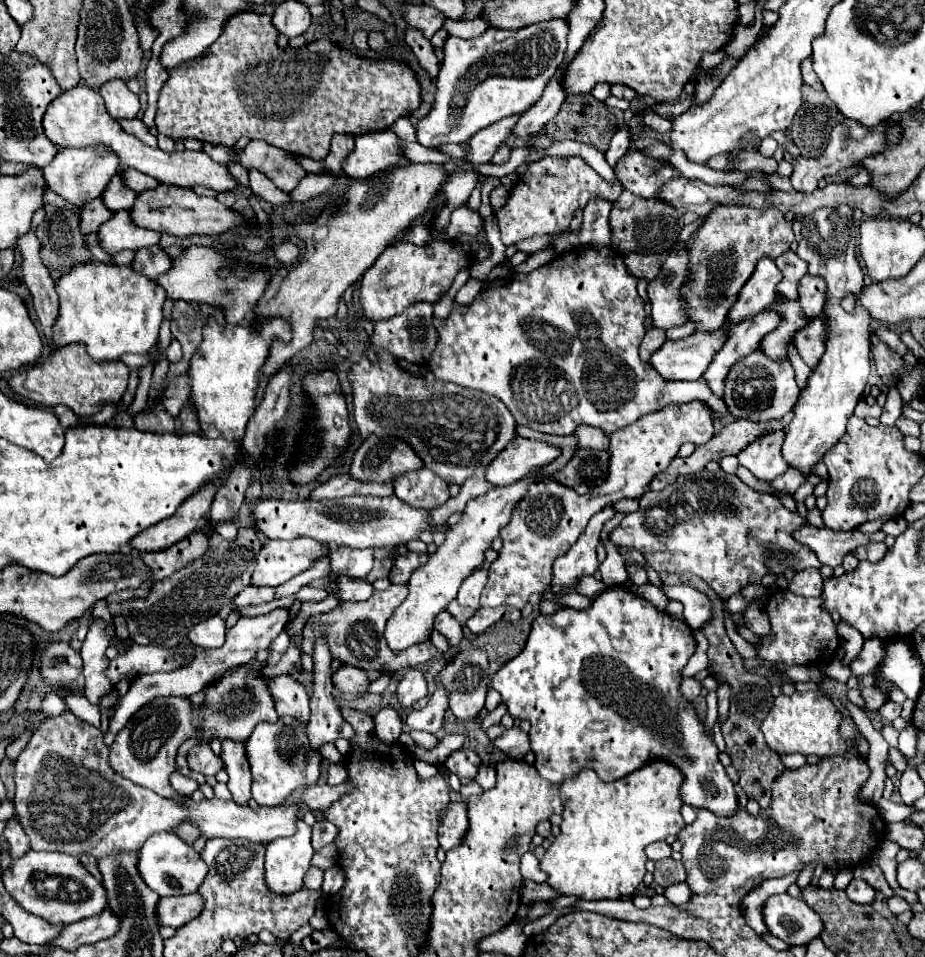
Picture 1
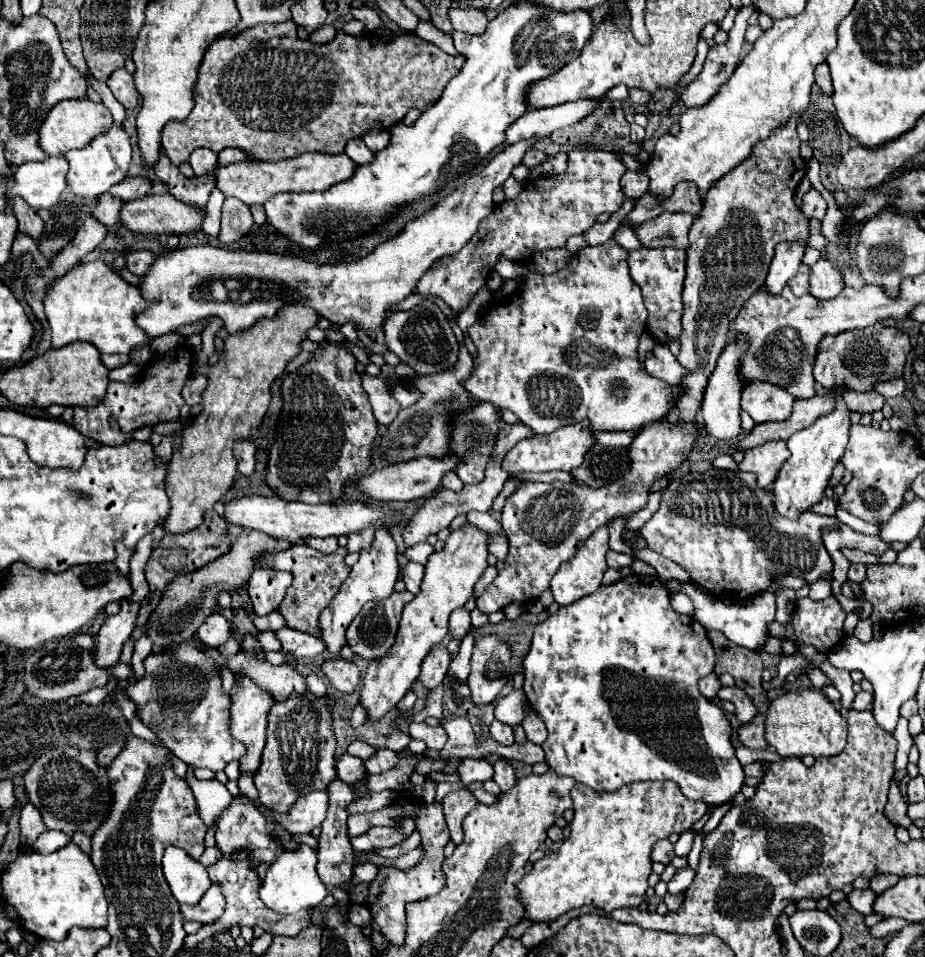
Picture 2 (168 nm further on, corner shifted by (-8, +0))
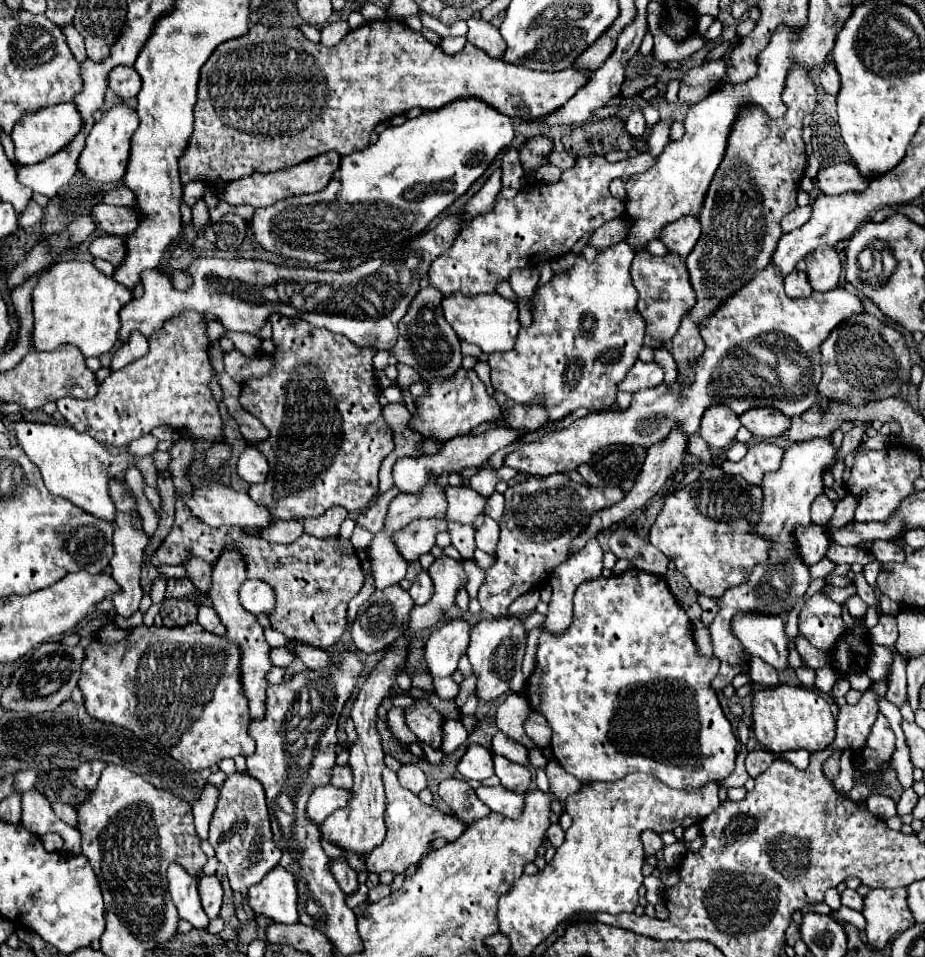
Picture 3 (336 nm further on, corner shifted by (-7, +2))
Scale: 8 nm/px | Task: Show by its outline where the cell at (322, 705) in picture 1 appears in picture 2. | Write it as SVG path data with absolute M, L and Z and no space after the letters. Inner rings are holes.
M376 531L376 537L372 541L372 547L368 551L360 553L358 563L352 567L348 579L342 583L338 595L332 599L332 603L320 613L320 637L326 643L326 651L336 657L340 655L340 649L344 647L344 631L354 621L354 617L360 613L360 609L372 601L372 599L384 599L392 593L394 583L398 579L398 561L396 561L396 543L390 535L390 531Z

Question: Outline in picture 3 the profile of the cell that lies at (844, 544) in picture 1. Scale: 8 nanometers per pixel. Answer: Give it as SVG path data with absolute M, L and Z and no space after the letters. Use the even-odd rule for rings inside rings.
M875 541L871 547L871 553L879 563L893 563L893 561L905 561L905 551L889 541Z

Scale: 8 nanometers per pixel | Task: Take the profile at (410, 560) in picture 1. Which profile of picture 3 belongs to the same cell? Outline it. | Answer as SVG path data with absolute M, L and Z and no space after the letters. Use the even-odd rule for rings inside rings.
M425 571L419 573L413 587L409 589L409 593L411 593L415 605L425 605L433 595L433 581L431 581L429 573L425 573Z

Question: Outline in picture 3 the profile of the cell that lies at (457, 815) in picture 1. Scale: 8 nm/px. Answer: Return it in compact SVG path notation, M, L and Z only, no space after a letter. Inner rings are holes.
M445 779L439 783L439 797L449 805L449 809L465 823L473 823L487 817L491 809L479 801L473 787L461 779Z

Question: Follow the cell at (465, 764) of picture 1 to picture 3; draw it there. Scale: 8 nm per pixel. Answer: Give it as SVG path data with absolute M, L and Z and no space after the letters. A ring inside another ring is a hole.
M471 745L467 749L467 753L461 757L457 771L465 779L475 779L475 781L483 781L483 779L491 777L493 775L491 751L485 749L483 745Z

